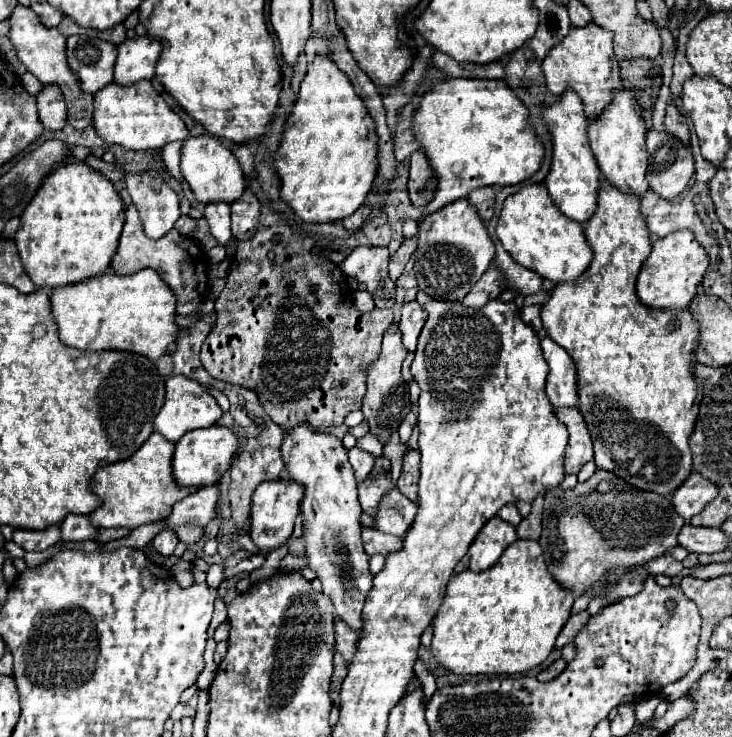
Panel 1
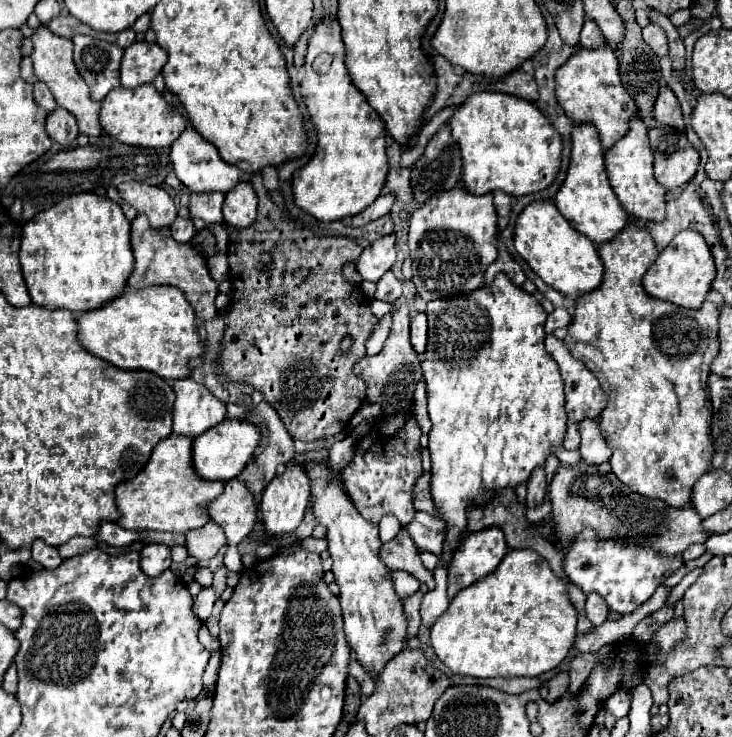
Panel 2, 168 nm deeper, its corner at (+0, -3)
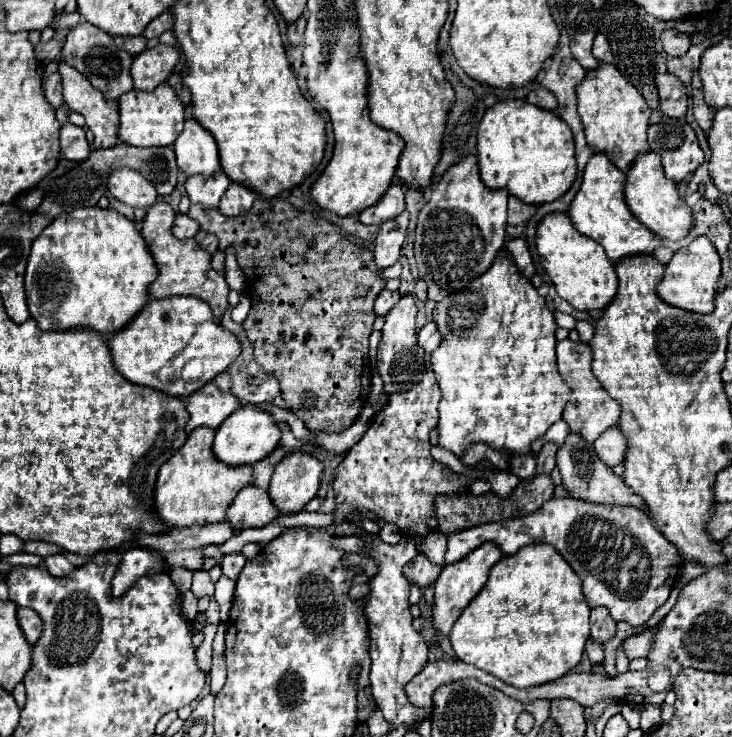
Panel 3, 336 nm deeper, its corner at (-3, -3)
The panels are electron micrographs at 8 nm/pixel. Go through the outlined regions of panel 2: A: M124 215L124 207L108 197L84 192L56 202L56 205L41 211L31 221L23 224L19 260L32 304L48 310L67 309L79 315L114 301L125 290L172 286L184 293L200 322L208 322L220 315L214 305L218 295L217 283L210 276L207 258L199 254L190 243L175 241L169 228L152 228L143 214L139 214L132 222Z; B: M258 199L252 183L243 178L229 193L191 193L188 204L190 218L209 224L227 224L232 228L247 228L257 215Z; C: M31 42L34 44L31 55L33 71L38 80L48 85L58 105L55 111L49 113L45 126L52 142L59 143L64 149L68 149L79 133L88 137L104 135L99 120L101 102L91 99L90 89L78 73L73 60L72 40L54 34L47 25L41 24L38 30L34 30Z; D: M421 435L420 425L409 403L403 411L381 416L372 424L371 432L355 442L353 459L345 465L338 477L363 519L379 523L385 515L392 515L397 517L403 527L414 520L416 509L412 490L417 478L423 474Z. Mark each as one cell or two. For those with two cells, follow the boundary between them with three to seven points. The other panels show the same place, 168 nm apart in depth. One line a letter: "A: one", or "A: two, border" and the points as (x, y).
A: two, border (131, 222), (130, 243), (134, 257), (134, 267), (126, 282), (127, 289)
B: two, border (225, 193), (221, 208), (224, 223)
C: two, border (57, 107), (61, 106), (64, 108), (76, 120), (79, 132)
D: one

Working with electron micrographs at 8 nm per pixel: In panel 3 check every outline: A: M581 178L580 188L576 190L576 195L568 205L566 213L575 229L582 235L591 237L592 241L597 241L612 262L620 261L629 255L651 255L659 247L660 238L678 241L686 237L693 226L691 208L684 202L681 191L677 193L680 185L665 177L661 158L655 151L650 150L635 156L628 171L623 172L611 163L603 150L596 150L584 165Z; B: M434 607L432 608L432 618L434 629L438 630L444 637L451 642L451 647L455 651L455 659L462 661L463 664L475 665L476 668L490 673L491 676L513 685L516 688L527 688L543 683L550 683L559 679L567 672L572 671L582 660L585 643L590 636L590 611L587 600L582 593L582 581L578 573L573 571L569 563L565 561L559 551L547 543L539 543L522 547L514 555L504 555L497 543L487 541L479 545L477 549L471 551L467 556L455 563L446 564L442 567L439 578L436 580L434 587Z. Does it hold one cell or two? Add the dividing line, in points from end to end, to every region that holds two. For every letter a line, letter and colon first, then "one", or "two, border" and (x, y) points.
A: two, border (625, 172), (623, 195), (627, 207), (659, 238)
B: two, border (504, 556), (489, 570), (482, 587), (458, 614), (447, 633), (448, 637)

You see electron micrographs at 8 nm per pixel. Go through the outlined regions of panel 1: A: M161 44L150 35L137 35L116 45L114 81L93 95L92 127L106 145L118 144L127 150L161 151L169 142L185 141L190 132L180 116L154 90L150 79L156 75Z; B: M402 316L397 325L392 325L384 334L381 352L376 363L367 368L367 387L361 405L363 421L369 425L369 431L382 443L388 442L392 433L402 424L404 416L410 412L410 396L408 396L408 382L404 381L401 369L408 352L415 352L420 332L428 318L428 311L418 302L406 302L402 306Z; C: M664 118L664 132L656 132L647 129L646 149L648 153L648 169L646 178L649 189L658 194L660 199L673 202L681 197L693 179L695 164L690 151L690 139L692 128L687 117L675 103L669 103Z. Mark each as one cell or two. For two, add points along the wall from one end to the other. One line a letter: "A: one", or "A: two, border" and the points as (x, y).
A: two, border (149, 80), (141, 79), (127, 85), (121, 85), (112, 81)
B: two, border (397, 324), (402, 344), (409, 350)
C: two, border (664, 131), (674, 135), (689, 148)

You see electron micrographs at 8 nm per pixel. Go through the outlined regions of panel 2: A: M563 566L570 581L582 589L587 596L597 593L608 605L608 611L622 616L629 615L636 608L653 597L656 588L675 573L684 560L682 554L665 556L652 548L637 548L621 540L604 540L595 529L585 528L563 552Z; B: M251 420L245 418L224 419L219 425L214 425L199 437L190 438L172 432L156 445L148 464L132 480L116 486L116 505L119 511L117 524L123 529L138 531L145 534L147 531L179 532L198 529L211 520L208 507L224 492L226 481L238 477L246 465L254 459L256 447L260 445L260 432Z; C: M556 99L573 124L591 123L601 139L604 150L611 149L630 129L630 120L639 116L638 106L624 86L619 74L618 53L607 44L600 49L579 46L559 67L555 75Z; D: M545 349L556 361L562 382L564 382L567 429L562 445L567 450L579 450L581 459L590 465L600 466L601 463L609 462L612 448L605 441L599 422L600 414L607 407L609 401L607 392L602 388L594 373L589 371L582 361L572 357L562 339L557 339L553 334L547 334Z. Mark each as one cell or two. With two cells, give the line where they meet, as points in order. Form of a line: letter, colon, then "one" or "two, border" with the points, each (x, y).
A: one
B: two, border (194, 438), (191, 446), (192, 467), (205, 479), (217, 479), (224, 482)
C: one
D: two, border (598, 420), (586, 418), (578, 425), (580, 436), (579, 449)

